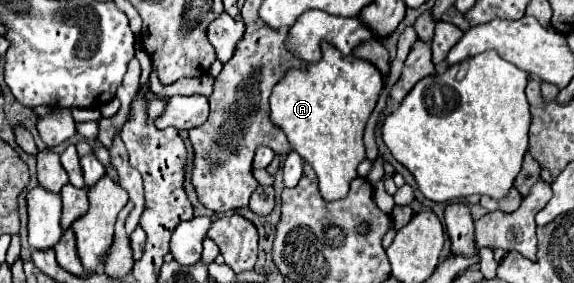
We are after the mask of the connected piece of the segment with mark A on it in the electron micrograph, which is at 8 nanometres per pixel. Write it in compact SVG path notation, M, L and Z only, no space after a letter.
M322 44L320 62L308 64L306 70L290 70L274 86L270 96L272 122L284 130L292 148L314 168L324 200L342 200L350 190L350 182L358 176L356 168L366 158L364 128L378 102L382 86L382 74L374 64L368 64L366 60L360 60L356 56L344 56L338 48L332 48L332 44Z

